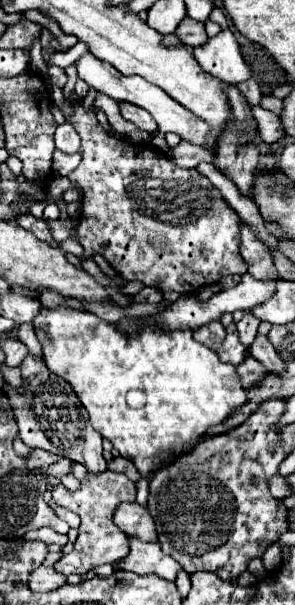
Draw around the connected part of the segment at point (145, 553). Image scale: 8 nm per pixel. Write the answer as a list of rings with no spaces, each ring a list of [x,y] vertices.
[[[135,537],[129,539],[129,555],[117,563],[117,567],[121,567],[123,571],[133,571],[137,575],[157,575],[161,579],[167,581],[175,581],[177,573],[181,571],[181,565],[165,555],[159,547],[159,543],[143,543]]]

